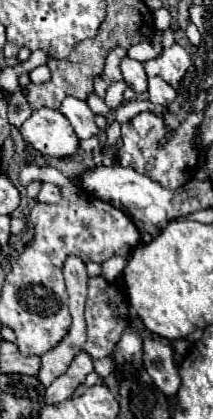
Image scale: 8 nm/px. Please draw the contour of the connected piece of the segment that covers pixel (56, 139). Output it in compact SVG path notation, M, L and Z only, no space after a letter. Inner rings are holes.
M53 108L35 110L21 126L23 140L49 158L67 158L77 152L79 140L67 118Z

